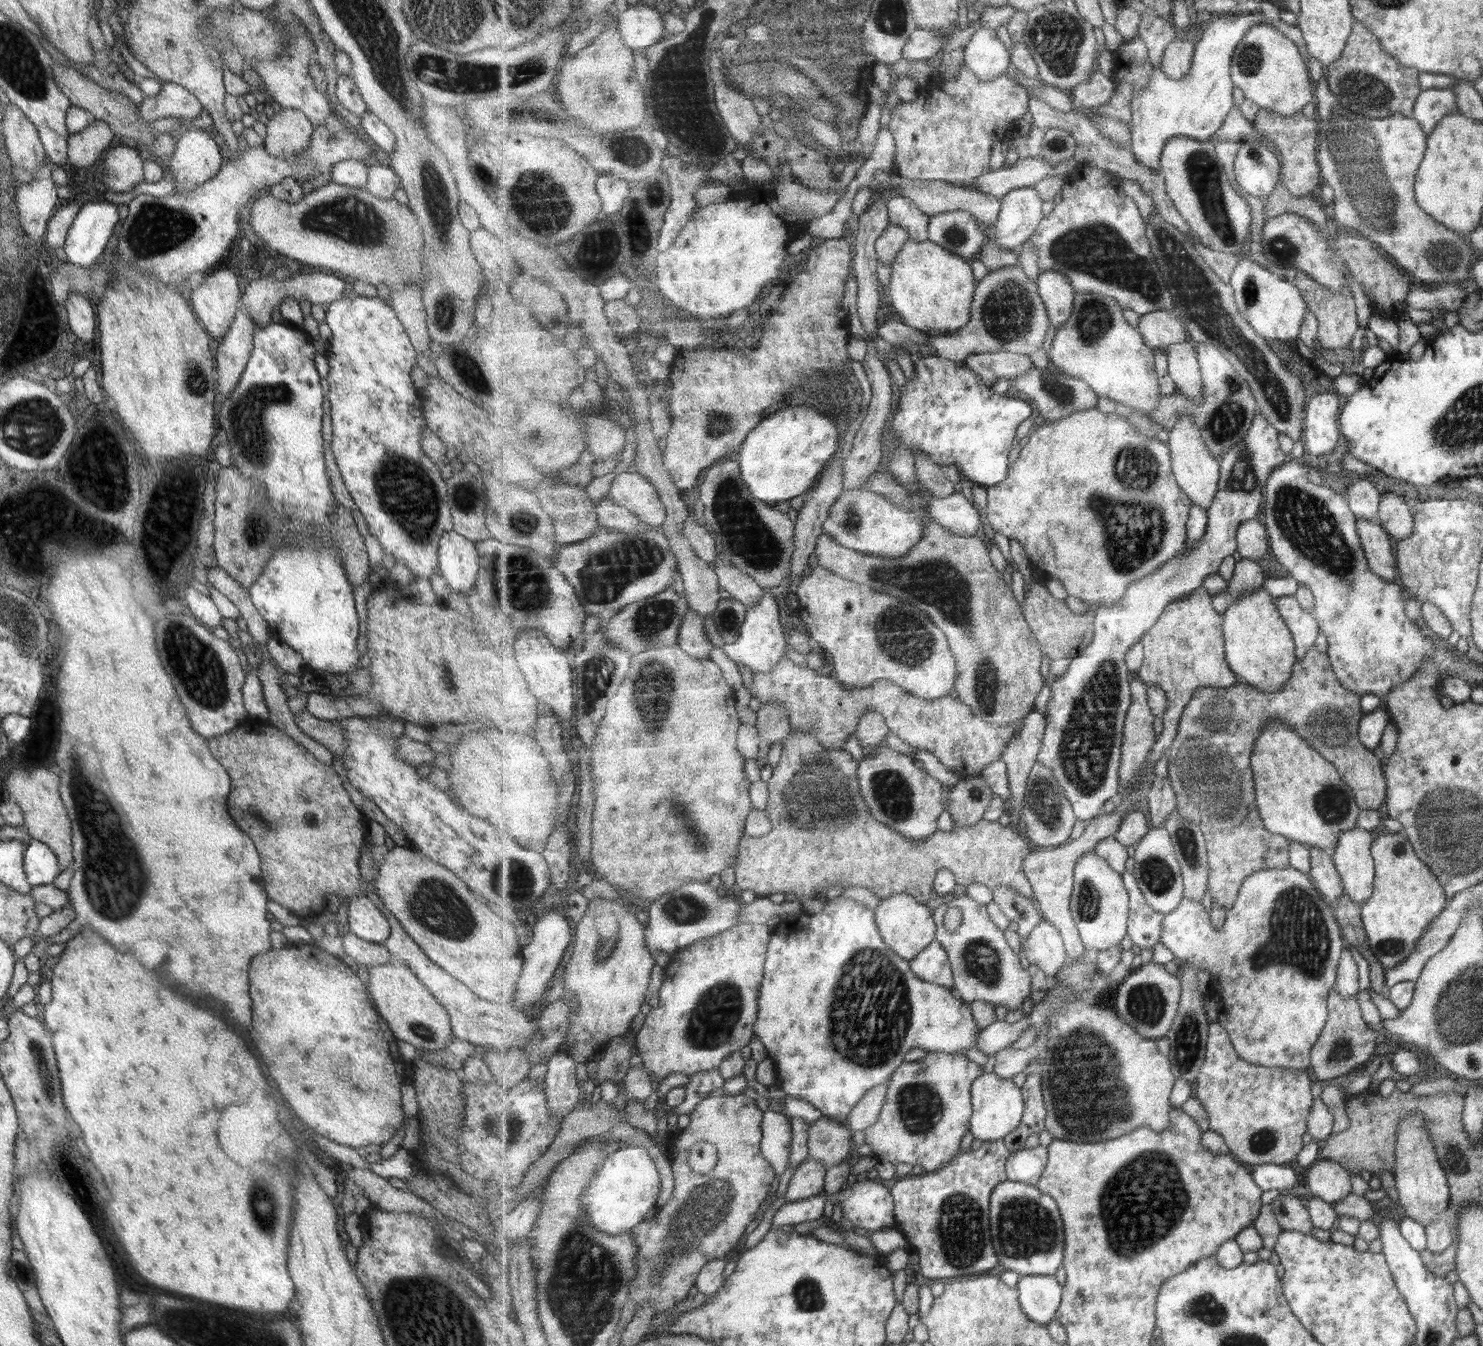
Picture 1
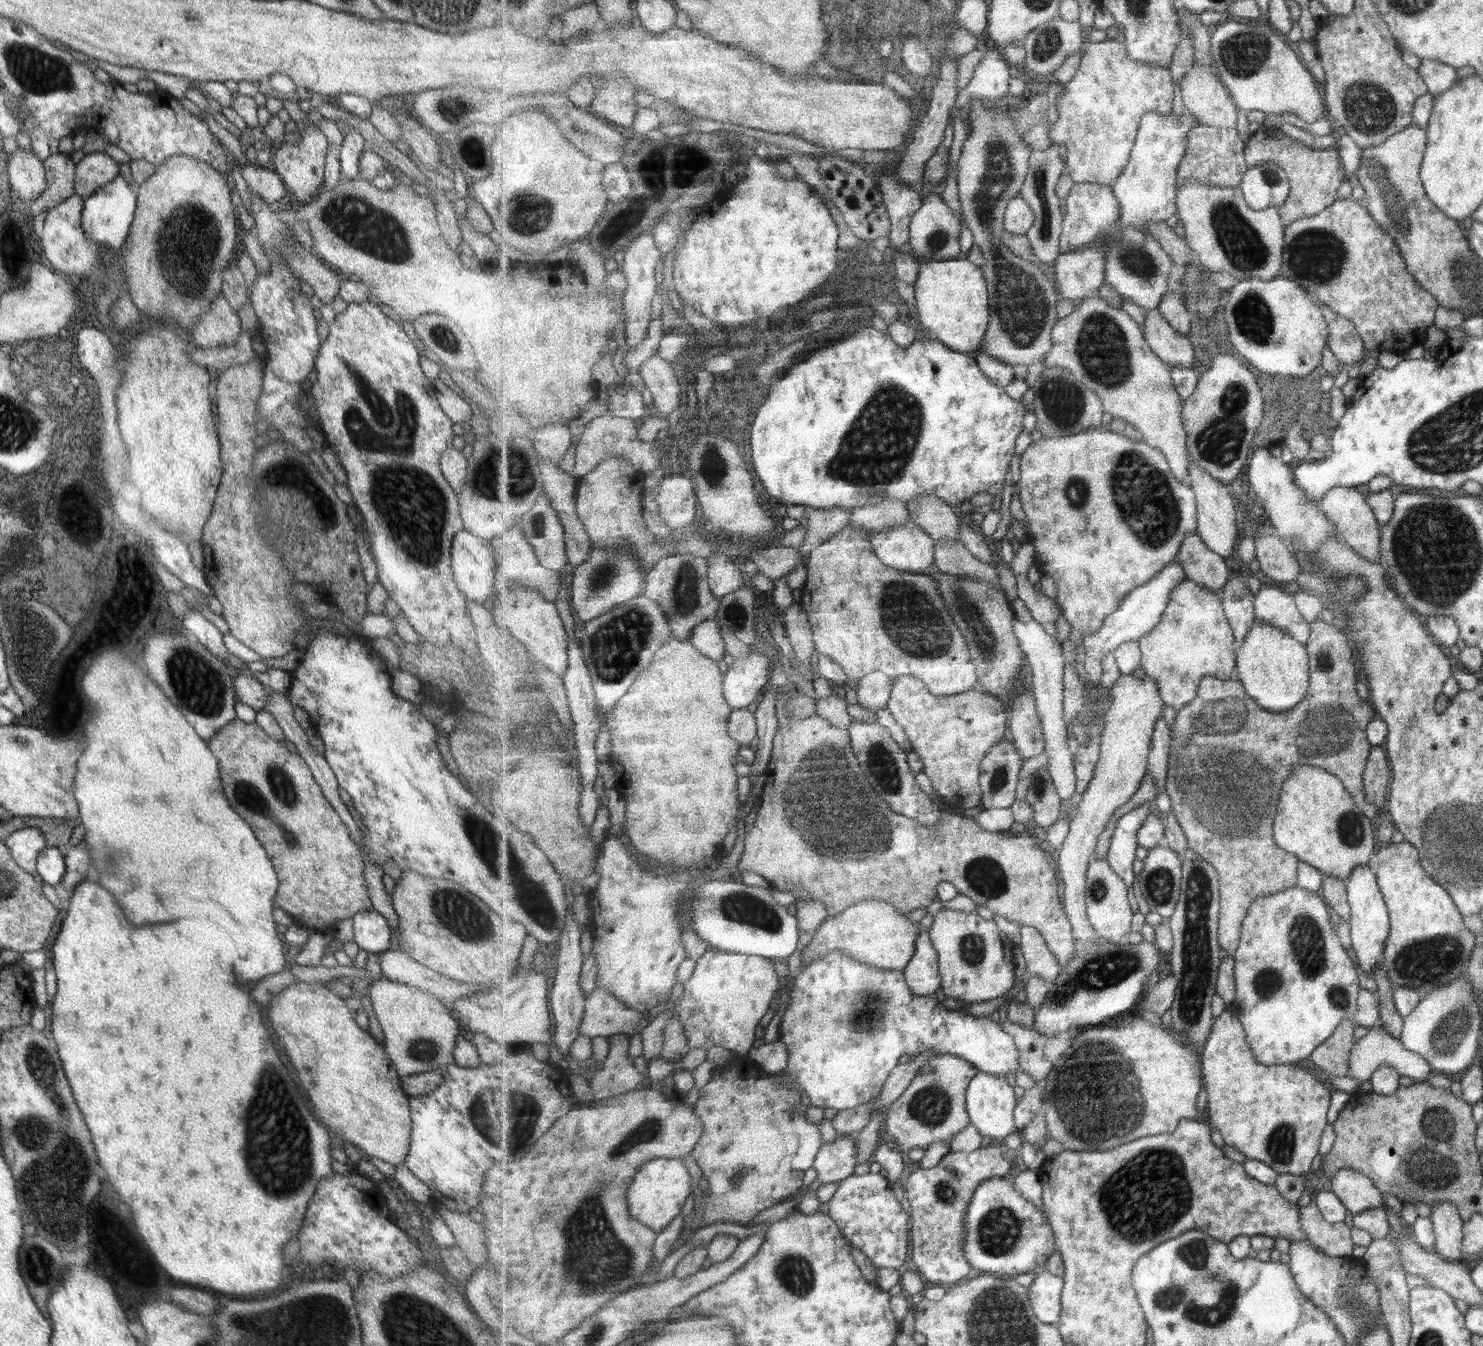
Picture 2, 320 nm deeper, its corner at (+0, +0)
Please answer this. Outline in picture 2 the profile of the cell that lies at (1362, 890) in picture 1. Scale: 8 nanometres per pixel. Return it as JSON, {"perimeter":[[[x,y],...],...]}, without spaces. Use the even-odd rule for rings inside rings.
{"perimeter":[[[1358,864],[1353,867],[1352,874],[1344,881],[1347,889],[1347,901],[1351,906],[1351,915],[1348,920],[1350,928],[1350,950],[1354,955],[1356,966],[1359,966],[1367,976],[1371,976],[1372,970],[1381,959],[1385,939],[1388,935],[1388,912],[1379,892],[1375,873],[1367,864]]]}

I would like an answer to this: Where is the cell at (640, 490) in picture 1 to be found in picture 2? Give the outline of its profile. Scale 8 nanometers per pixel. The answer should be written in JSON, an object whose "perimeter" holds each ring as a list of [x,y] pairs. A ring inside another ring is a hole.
{"perimeter":[[[687,472],[664,477],[656,497],[659,516],[672,530],[686,528],[695,520],[698,496],[692,476]]]}

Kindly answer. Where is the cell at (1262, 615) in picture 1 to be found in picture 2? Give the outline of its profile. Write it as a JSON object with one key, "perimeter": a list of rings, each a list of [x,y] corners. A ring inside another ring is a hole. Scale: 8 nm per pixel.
{"perimeter":[[[1257,620],[1236,655],[1240,681],[1263,709],[1285,713],[1301,703],[1308,687],[1308,656],[1304,645],[1285,630]]]}

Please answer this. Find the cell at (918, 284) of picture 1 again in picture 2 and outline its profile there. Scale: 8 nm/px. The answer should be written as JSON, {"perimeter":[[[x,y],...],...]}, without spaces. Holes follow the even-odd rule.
{"perimeter":[[[963,257],[949,260],[922,260],[915,284],[916,310],[913,320],[920,322],[937,340],[957,352],[982,352],[990,323],[989,291],[981,265]]]}

